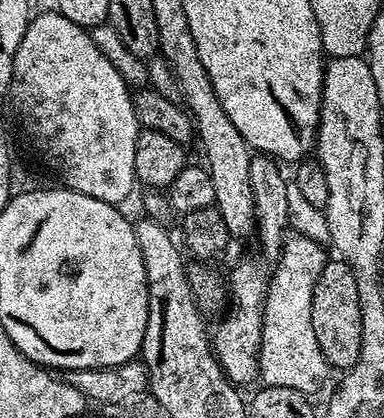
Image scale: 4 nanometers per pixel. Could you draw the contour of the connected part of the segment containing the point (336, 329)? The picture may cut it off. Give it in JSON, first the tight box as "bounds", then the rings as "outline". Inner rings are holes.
{"bounds":[312,258,362,369],"outline":[[[340,258],[326,262],[315,292],[312,293],[312,326],[316,339],[329,366],[349,369],[356,365],[362,344],[362,314],[360,313],[360,293],[356,293],[356,277],[352,269]]]}

